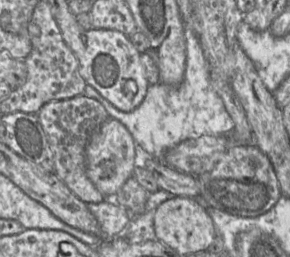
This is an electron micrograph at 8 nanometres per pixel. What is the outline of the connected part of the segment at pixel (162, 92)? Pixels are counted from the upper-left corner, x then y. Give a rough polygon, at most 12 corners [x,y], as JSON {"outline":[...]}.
{"outline":[[184,24],[186,67],[176,86],[149,85],[122,112],[86,84],[141,154],[160,159],[234,122],[210,84],[208,63]]}

